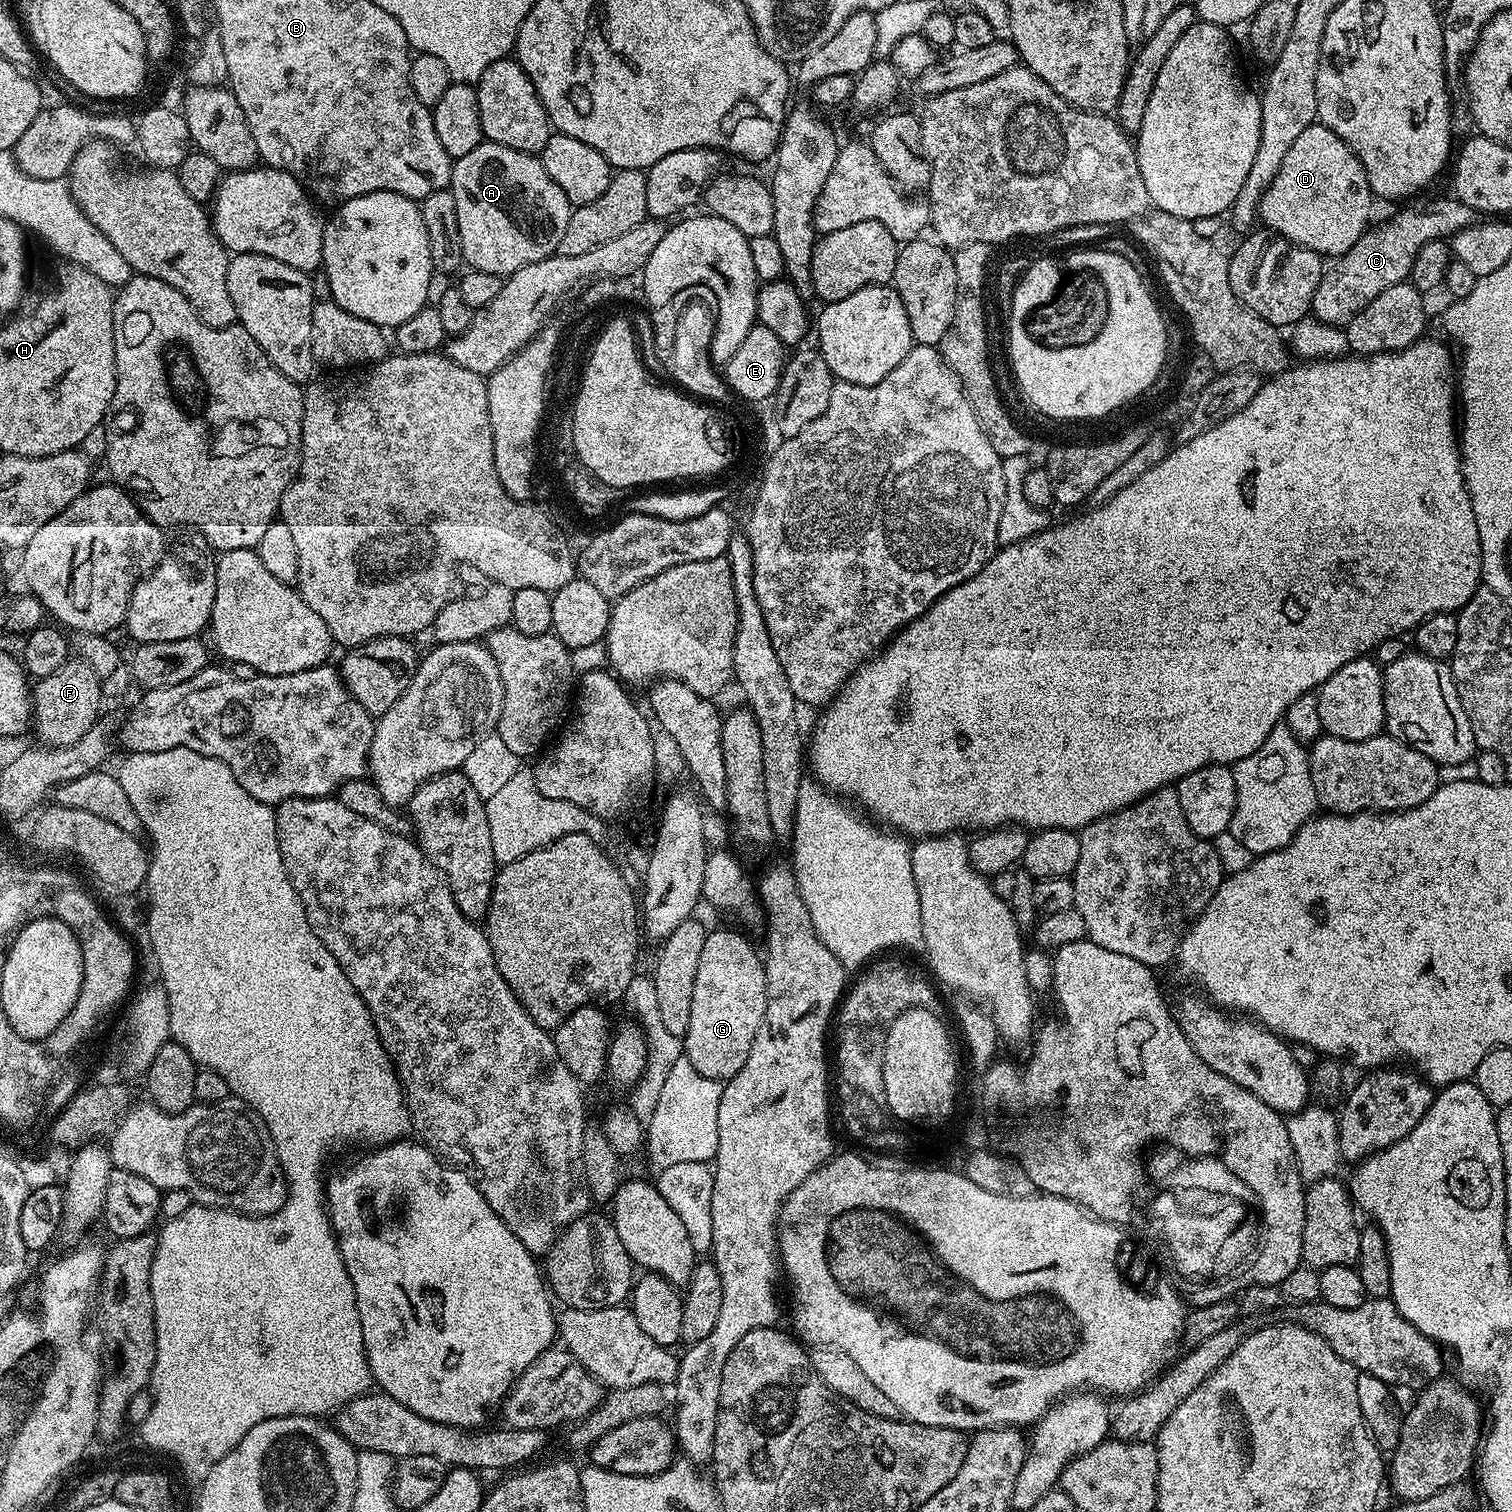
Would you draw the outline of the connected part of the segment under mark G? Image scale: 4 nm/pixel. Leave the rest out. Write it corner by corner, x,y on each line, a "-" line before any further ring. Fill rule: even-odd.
720,928
709,931
702,954
698,961
698,974
694,977
694,999
690,1005
690,1026
686,1026
683,1039
683,1057
690,1065
702,1074
703,1078
727,1082
742,1070
746,1057
750,1055
750,1046
754,1046
754,1038
764,1021
768,987
764,973
764,961
761,953
743,936
745,933
727,932

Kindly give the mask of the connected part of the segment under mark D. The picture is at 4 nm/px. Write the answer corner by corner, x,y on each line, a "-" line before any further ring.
1319,122
1306,126
1282,158
1282,166
1260,199
1258,220
1267,231
1314,250
1321,258
1344,256
1370,227
1374,197
1362,162

